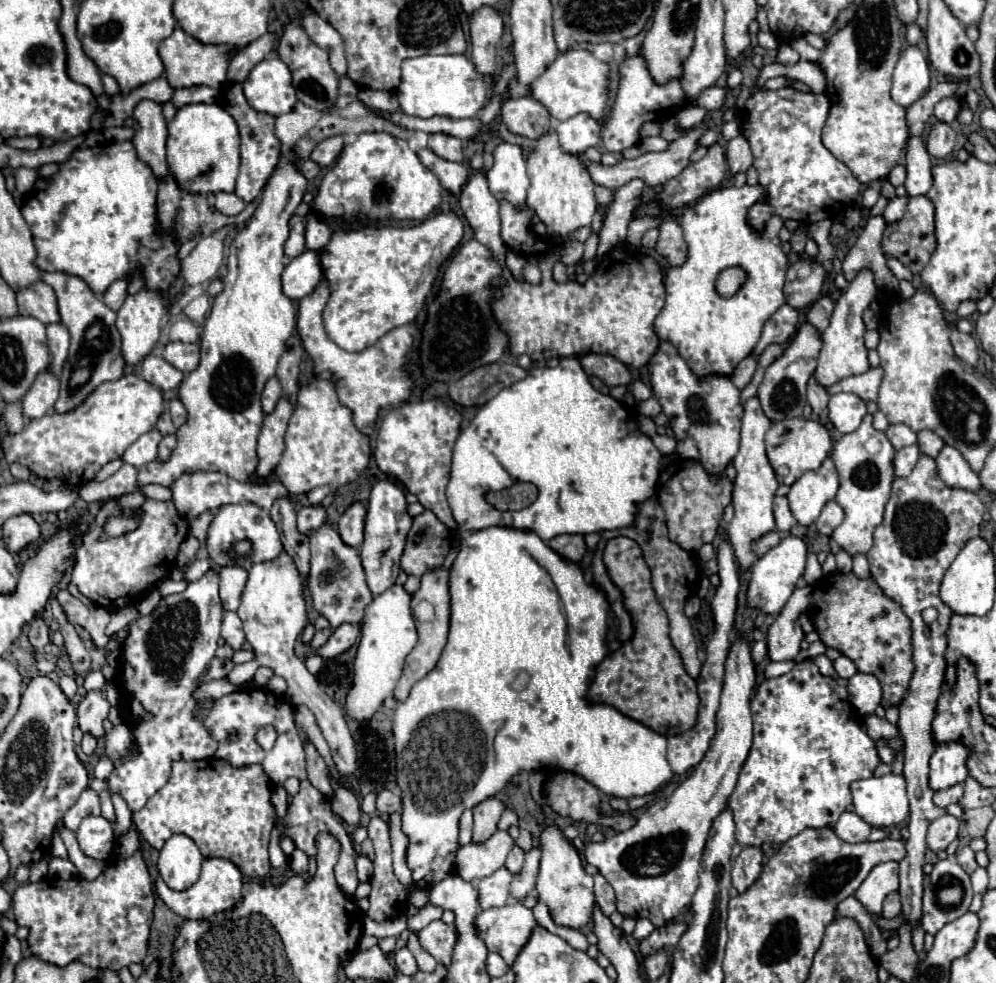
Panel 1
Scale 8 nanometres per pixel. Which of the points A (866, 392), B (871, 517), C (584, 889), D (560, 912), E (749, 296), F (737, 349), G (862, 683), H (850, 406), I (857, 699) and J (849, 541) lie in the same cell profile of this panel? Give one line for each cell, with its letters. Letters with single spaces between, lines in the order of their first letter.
A
B J
C D
E F
G I
H

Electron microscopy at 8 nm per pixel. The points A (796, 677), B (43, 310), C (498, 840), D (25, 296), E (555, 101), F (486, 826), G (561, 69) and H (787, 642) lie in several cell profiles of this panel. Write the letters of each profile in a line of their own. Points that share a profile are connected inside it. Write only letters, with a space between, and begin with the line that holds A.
A
B D
C
E G
F
H

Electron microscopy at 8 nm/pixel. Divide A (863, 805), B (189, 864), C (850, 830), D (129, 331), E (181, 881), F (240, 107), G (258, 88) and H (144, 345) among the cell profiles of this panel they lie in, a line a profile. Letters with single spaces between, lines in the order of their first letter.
A
B E
C
D H
F
G

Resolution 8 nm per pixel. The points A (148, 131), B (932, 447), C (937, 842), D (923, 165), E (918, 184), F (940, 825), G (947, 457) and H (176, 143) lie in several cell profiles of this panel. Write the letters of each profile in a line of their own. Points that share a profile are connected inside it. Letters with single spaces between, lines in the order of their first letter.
A
B
C F
D E
G
H

